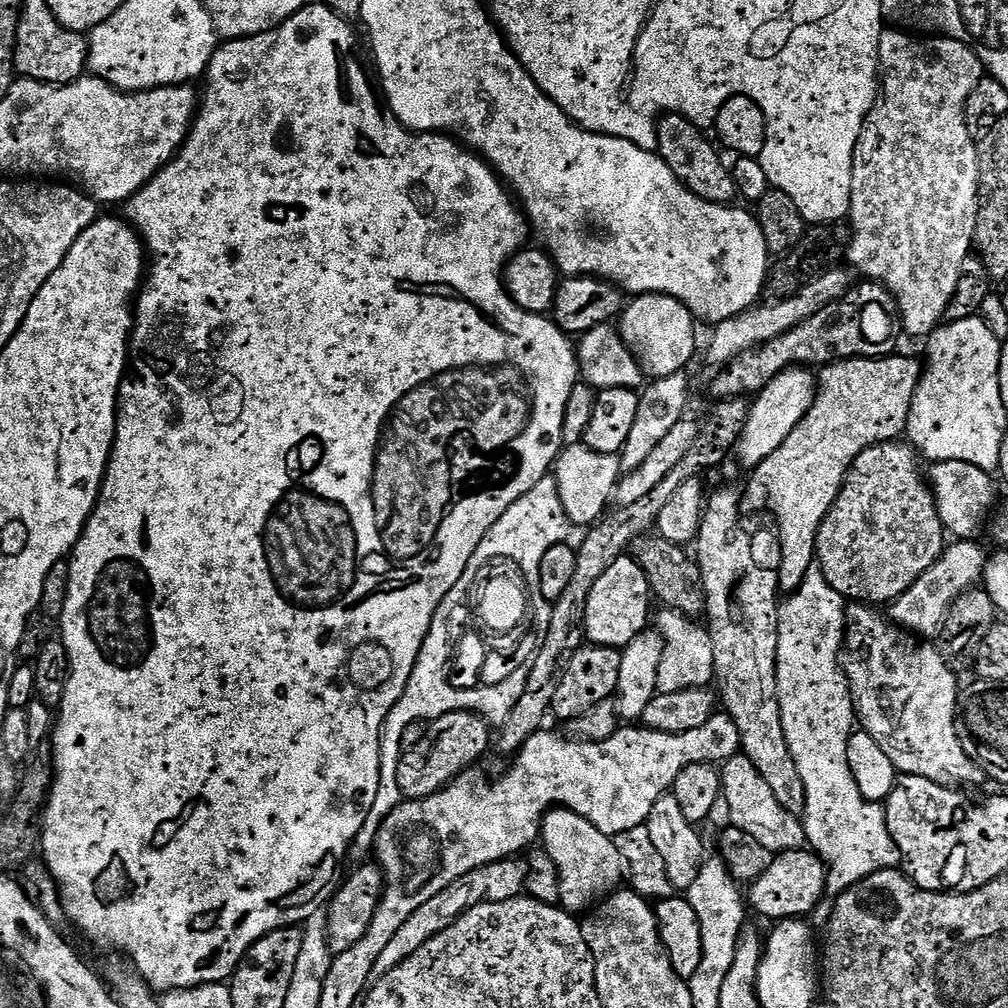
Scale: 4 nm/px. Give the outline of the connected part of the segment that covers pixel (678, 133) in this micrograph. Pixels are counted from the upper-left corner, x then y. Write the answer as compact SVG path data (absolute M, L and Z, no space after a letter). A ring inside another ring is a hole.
M665 114L660 117L656 126L656 152L670 166L684 187L690 189L698 198L709 200L712 204L733 203L738 193L731 171L720 161L716 153L717 145L707 140L705 133L684 116Z

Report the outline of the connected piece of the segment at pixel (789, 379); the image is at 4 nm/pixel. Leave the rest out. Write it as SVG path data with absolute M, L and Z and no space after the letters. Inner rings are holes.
M804 366L788 368L774 377L751 401L748 420L734 444L734 453L745 464L745 469L757 468L763 460L770 458L770 454L774 454L774 450L778 450L778 446L790 438L790 430L794 430L794 426L798 426L798 422L802 422L810 410L816 397L817 377L808 372L811 371Z

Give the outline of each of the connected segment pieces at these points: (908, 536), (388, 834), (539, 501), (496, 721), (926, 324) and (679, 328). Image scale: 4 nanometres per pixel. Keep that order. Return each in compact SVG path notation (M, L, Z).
M904 442L876 444L872 448L867 448L862 454L858 454L858 458L852 463L852 468L848 471L848 477L844 480L842 490L838 494L830 514L826 514L816 539L815 563L818 565L821 574L826 578L826 582L834 590L838 590L838 594L844 597L845 601L859 602L865 606L891 605L893 600L897 600L902 594L906 594L906 590L910 590L910 586L914 586L917 578L926 574L926 570L930 570L930 566L934 566L936 559L943 554L946 547L944 523L936 509L936 501L932 498L929 485L922 479L922 472L920 476L919 463L921 464L921 461L918 459L916 449Z
M723 710L717 711L695 730L658 732L655 728L643 726L620 726L613 736L597 744L548 731L535 732L509 763L513 764L493 784L485 786L484 808L480 805L480 783L484 776L479 772L479 767L473 766L432 796L421 800L405 799L385 818L377 831L374 847L375 863L384 873L384 891L379 908L388 908L384 900L408 896L408 904L412 904L413 912L434 893L441 892L450 886L450 882L462 878L462 874L470 874L470 870L478 870L490 862L519 857L520 851L523 853L531 849L541 839L544 816L554 808L567 808L581 815L602 834L611 837L647 825L650 810L654 810L656 803L672 789L678 774L682 774L686 766L722 766L740 752L738 728Z
M549 474L542 478L542 482L538 482L538 486L534 486L534 490L518 498L518 502L514 502L514 506L510 506L510 510L506 510L502 518L498 518L498 522L486 534L478 550L474 550L462 574L464 584L476 584L476 580L480 580L480 564L492 564L492 556L508 556L508 560L516 560L516 564L524 568L524 576L528 576L528 592L524 592L524 596L528 596L528 604L537 607L538 624L550 630L552 604L542 596L542 589L539 586L540 556L546 554L546 550L554 542L567 541L568 531L570 531L568 515L564 513L560 501L555 475Z
M444 611L434 614L430 630L422 642L422 650L416 659L414 670L406 682L406 690L402 698L390 710L390 714L384 723L384 731L380 734L380 754L381 757L396 758L401 755L402 747L400 743L404 740L404 735L408 732L411 724L416 724L419 720L431 722L437 720L442 714L447 712L477 712L489 726L499 726L510 718L510 710L518 703L518 698L522 690L526 690L526 678L524 672L516 672L508 684L501 682L500 688L488 688L488 692L480 692L475 688L462 690L448 684L446 674L442 671L442 666L450 663L448 655L448 636L450 633L450 621L446 618Z
M884 30L880 33L880 63L878 65L878 95L876 105L870 110L866 122L862 126L862 134L854 146L854 166L850 182L850 210L848 220L851 228L851 244L846 249L846 260L857 273L861 272L865 281L883 284L888 293L896 299L896 311L899 323L912 336L927 338L935 328L940 327L948 315L950 298L954 298L954 290L958 288L958 278L966 271L969 263L968 251L974 248L976 219L979 212L979 168L977 141L970 138L970 130L966 126L964 107L970 98L970 90L985 79L986 69L974 50L957 40L939 34L909 34L904 30Z
M648 293L635 297L623 309L618 331L632 356L639 362L641 371L647 377L660 379L689 367L696 350L694 326L695 319L684 304L669 296Z

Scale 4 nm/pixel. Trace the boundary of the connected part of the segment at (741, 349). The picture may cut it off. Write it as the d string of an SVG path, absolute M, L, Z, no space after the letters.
M847 267L844 268L838 269L837 272L824 272L817 280L809 279L800 292L790 298L767 302L768 304L761 303L749 308L741 316L723 320L715 325L711 329L712 341L708 344L709 362L716 364L715 366L729 364L735 356L741 356L752 348L759 348L760 345L786 334L814 314L818 314L818 310L822 310L826 305L841 300L854 284L853 273Z

